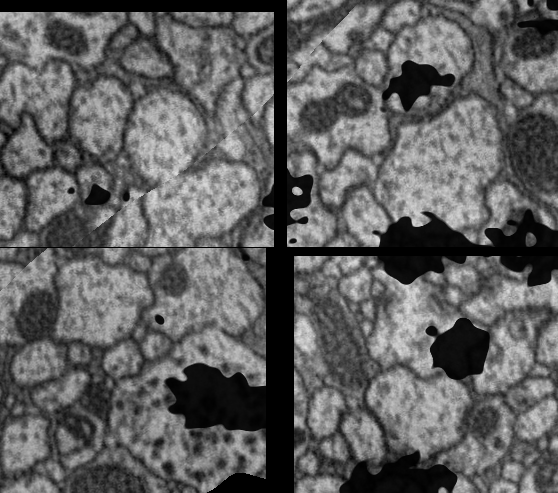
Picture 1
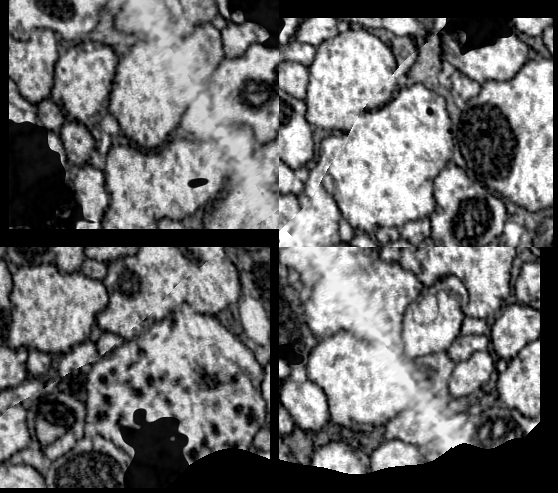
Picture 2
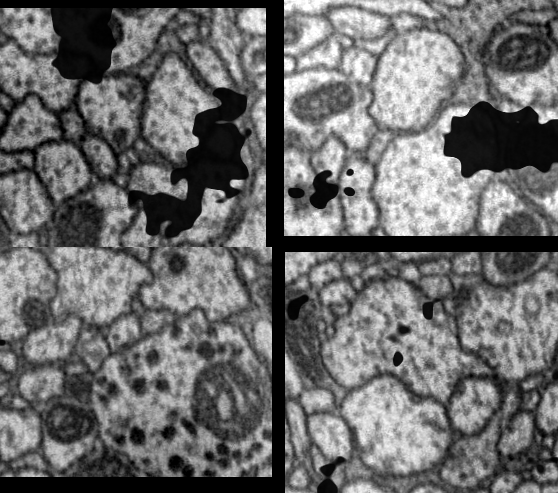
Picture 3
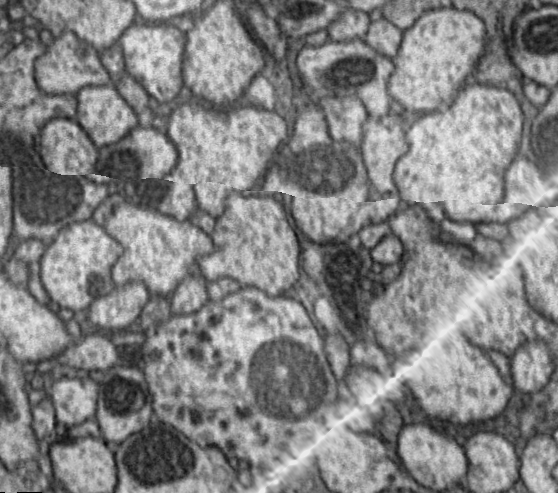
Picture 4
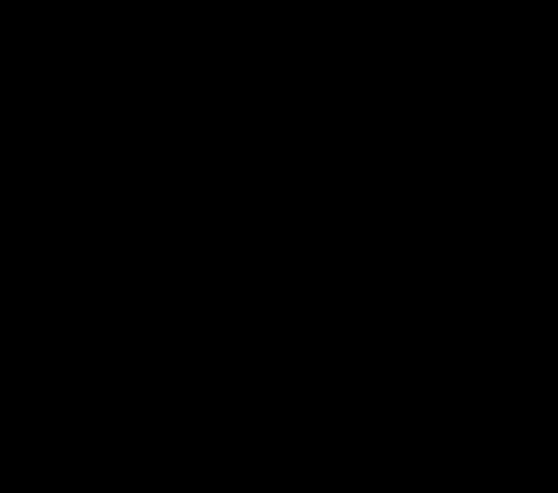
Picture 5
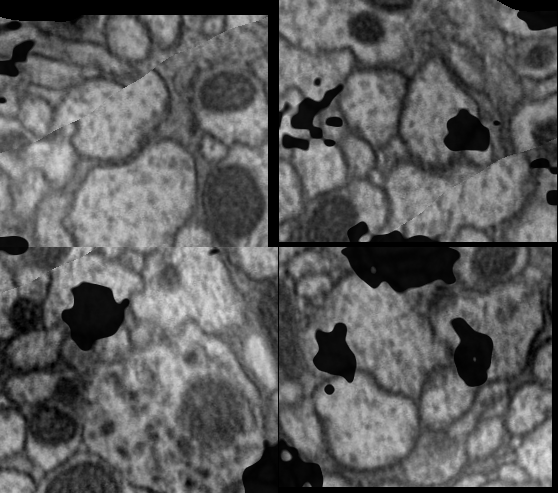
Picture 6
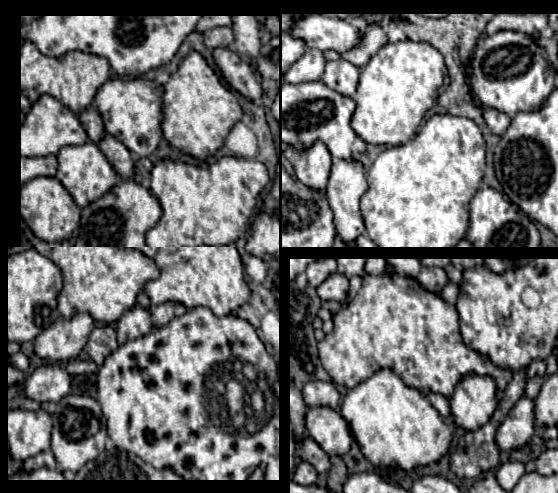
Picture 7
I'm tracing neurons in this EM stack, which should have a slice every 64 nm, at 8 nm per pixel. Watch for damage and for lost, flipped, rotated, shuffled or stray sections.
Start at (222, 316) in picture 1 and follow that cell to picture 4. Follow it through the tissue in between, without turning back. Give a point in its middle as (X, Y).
(251, 240)

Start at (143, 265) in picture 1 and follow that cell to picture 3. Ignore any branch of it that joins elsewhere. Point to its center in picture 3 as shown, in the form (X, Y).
(138, 250)

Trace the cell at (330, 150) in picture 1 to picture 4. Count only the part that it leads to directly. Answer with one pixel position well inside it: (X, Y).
(337, 69)

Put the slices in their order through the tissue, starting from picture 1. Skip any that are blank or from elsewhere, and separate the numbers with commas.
1, 2, 6, 3, 7, 4

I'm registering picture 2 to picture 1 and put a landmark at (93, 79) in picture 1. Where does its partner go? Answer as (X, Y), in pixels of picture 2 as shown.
(76, 43)

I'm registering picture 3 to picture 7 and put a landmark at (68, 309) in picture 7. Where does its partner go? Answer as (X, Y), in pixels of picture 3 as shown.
(60, 308)

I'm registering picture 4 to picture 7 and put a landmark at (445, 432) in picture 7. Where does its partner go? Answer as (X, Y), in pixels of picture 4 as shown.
(503, 390)

